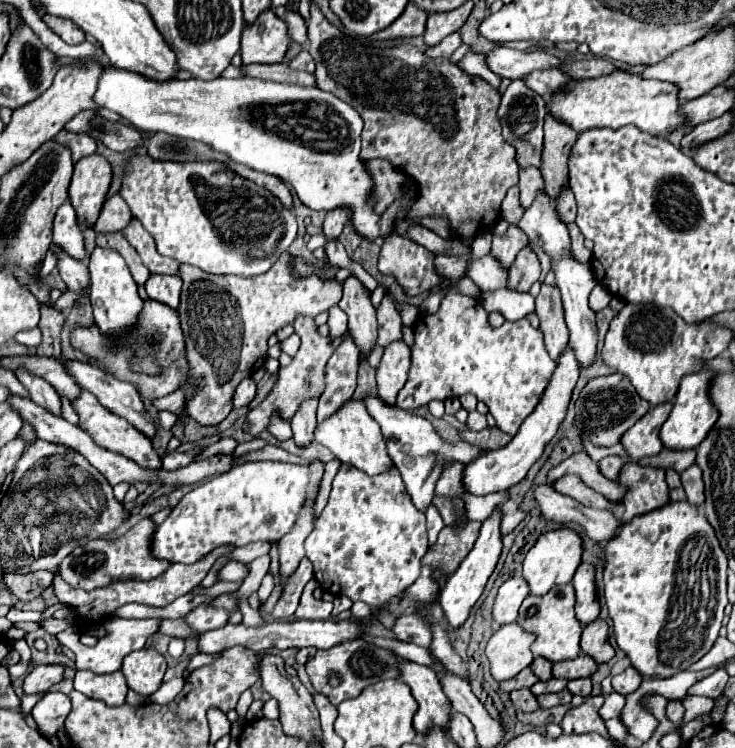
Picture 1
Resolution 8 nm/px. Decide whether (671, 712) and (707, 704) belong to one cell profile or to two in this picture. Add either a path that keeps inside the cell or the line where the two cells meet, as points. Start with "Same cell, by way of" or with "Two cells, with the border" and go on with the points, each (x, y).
Two cells, with the border (683, 700), (683, 705), (685, 707), (685, 723)

